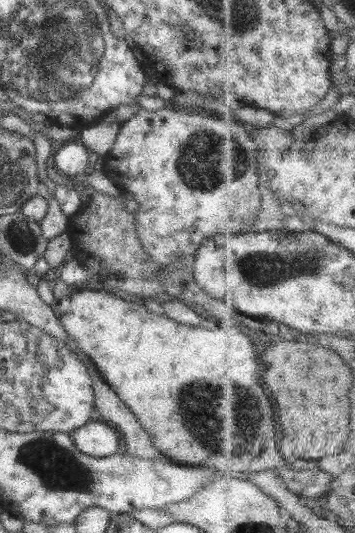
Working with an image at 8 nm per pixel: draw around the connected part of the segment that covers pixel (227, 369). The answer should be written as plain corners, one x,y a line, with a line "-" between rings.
79,287
70,295
69,301
68,310
59,319
68,339
93,362
102,380
129,407
141,427
150,435
152,444
167,461
244,474
272,470
282,477
289,490
300,497
316,500
327,495
328,485
335,482
331,475
319,468
316,471
294,469
277,451
277,437
273,435
273,405
261,383
255,345
247,337
247,333
251,333
249,329
238,324
217,329
187,327
163,314
151,312
147,315
147,311
143,311
139,315
110,291

